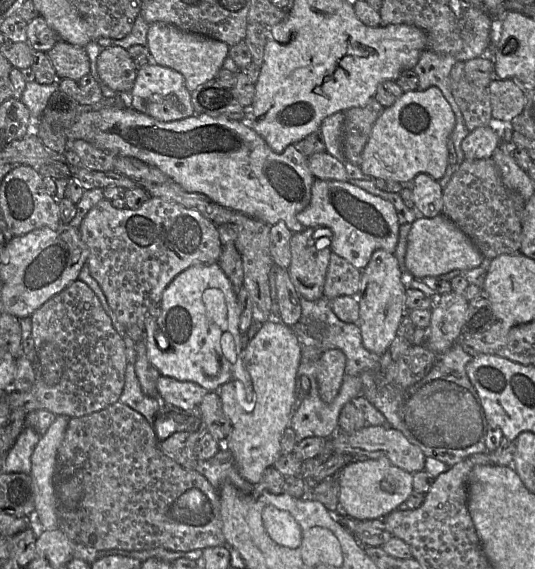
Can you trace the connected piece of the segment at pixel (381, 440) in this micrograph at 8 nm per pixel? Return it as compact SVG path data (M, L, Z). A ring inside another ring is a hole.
M368 424L366 427L353 433L336 431L332 436L332 448L335 453L348 454L354 460L386 457L392 464L411 474L422 470L425 471L426 456L422 450L413 445L402 432L389 425L372 426Z

